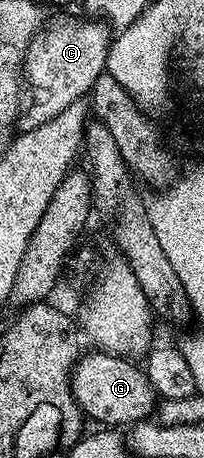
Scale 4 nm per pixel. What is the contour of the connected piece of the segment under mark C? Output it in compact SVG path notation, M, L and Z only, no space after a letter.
M60 16L37 35L24 55L23 79L36 88L36 105L28 112L28 124L35 126L50 122L76 100L86 96L86 92L97 87L101 76L108 67L109 29L96 24L83 24L76 16Z

